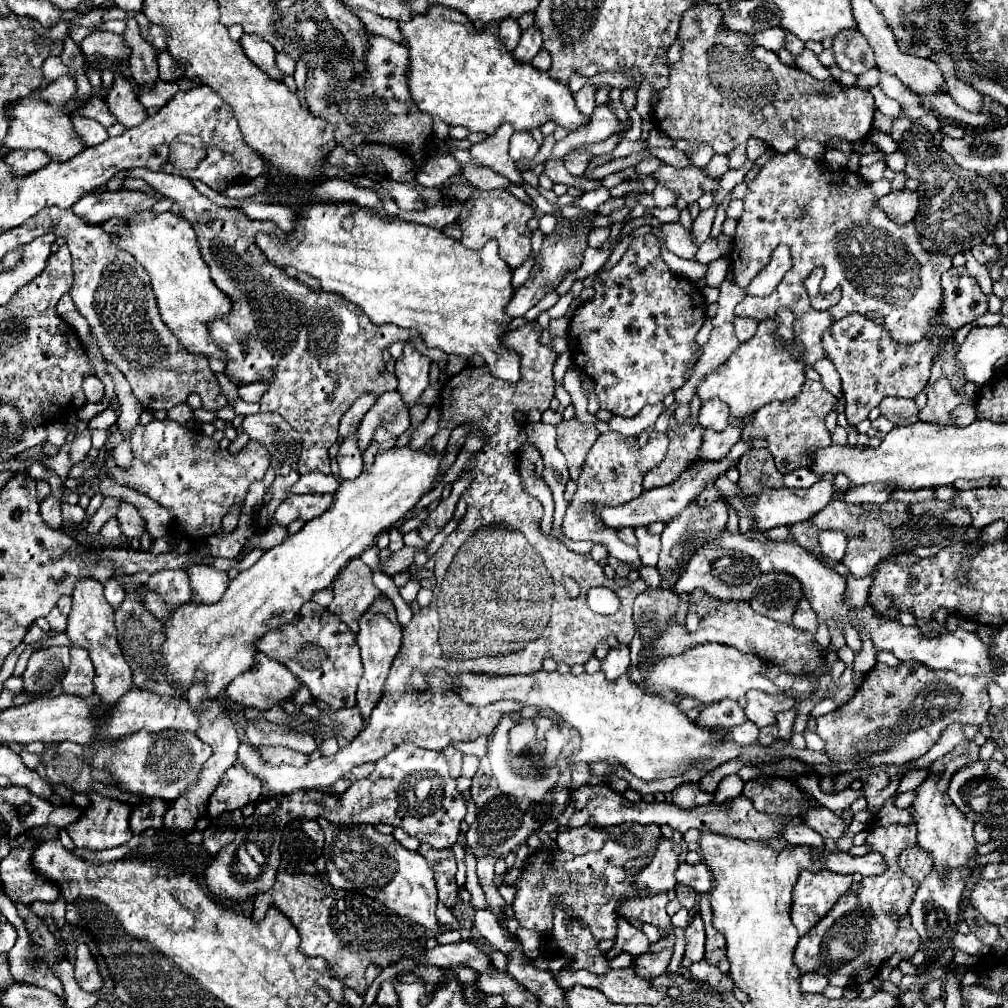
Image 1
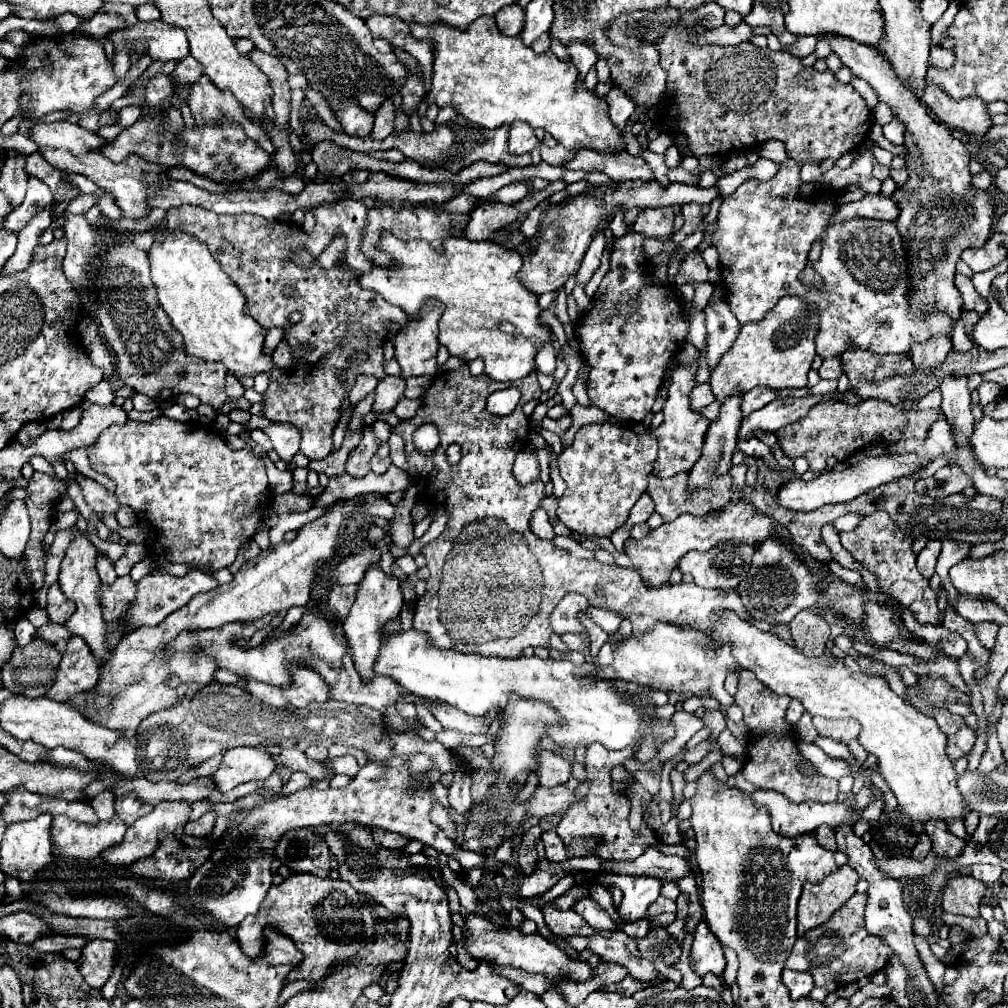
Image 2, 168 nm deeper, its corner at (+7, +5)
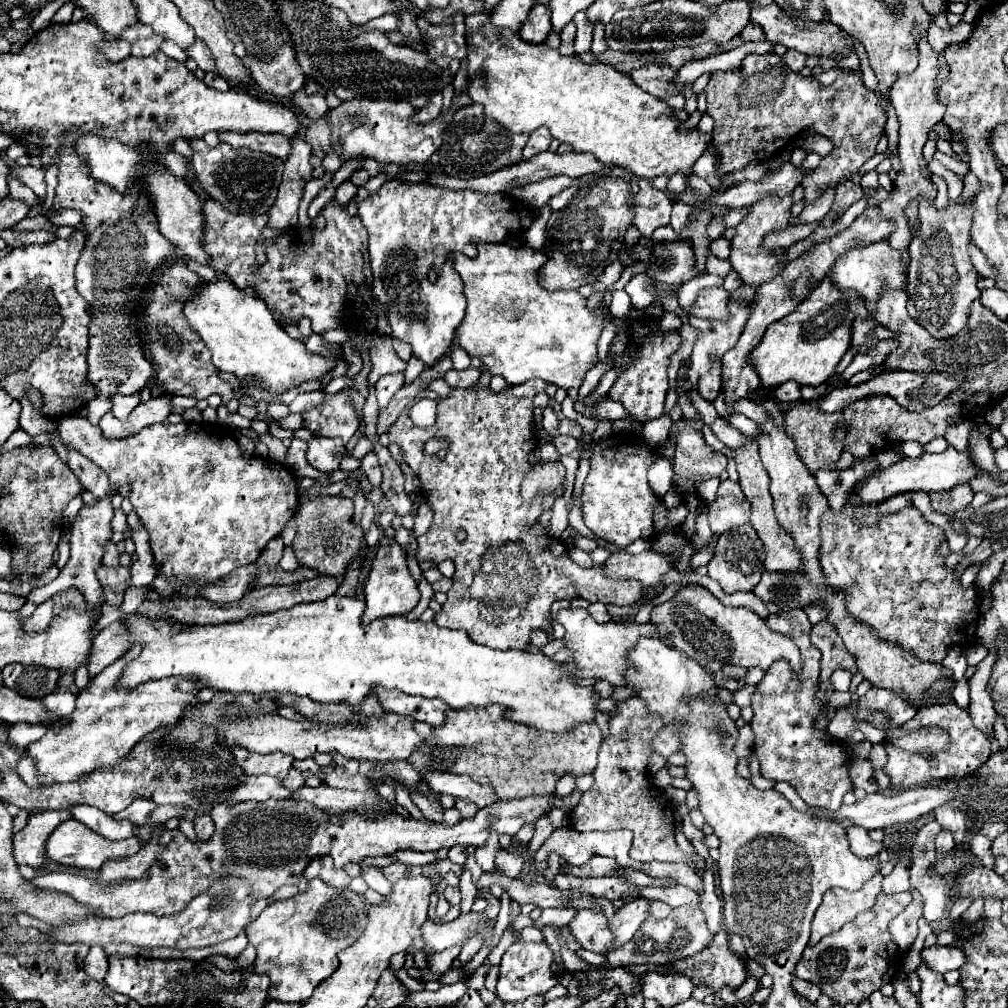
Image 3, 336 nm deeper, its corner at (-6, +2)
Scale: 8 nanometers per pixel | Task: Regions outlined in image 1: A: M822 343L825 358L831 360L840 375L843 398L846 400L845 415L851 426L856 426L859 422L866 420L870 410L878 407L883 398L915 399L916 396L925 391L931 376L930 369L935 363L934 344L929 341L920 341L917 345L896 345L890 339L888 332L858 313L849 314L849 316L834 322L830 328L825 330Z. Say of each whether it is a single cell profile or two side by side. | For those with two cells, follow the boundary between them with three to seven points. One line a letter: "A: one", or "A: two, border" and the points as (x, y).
A: one

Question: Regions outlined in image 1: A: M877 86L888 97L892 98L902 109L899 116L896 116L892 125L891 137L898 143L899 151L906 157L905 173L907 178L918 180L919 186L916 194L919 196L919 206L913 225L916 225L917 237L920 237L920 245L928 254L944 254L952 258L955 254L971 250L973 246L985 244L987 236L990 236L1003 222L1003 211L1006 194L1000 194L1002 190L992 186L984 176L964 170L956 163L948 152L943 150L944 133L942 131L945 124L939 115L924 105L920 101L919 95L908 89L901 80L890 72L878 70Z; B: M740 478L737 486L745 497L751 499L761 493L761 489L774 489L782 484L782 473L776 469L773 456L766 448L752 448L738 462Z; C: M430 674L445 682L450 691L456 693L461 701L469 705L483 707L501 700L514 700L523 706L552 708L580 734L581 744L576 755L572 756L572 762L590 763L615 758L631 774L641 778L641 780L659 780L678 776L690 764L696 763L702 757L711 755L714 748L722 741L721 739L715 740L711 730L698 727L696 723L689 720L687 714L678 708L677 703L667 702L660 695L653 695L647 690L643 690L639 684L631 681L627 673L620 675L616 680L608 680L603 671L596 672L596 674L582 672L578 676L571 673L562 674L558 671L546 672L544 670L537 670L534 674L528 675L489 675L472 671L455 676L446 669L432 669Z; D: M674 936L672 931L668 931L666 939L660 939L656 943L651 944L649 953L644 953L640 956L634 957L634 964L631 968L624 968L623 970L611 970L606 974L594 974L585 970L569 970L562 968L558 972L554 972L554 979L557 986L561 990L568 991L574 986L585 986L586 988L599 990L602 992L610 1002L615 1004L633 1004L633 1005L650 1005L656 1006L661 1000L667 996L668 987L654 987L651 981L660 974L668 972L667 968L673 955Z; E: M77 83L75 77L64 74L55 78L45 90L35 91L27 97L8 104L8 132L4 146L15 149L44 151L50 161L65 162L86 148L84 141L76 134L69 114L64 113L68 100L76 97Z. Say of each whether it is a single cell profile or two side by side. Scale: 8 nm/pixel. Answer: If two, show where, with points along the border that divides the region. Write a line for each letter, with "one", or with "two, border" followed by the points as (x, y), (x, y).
A: one
B: one
C: one
D: two, border (630, 968), (640, 977), (646, 977), (651, 980)
E: one

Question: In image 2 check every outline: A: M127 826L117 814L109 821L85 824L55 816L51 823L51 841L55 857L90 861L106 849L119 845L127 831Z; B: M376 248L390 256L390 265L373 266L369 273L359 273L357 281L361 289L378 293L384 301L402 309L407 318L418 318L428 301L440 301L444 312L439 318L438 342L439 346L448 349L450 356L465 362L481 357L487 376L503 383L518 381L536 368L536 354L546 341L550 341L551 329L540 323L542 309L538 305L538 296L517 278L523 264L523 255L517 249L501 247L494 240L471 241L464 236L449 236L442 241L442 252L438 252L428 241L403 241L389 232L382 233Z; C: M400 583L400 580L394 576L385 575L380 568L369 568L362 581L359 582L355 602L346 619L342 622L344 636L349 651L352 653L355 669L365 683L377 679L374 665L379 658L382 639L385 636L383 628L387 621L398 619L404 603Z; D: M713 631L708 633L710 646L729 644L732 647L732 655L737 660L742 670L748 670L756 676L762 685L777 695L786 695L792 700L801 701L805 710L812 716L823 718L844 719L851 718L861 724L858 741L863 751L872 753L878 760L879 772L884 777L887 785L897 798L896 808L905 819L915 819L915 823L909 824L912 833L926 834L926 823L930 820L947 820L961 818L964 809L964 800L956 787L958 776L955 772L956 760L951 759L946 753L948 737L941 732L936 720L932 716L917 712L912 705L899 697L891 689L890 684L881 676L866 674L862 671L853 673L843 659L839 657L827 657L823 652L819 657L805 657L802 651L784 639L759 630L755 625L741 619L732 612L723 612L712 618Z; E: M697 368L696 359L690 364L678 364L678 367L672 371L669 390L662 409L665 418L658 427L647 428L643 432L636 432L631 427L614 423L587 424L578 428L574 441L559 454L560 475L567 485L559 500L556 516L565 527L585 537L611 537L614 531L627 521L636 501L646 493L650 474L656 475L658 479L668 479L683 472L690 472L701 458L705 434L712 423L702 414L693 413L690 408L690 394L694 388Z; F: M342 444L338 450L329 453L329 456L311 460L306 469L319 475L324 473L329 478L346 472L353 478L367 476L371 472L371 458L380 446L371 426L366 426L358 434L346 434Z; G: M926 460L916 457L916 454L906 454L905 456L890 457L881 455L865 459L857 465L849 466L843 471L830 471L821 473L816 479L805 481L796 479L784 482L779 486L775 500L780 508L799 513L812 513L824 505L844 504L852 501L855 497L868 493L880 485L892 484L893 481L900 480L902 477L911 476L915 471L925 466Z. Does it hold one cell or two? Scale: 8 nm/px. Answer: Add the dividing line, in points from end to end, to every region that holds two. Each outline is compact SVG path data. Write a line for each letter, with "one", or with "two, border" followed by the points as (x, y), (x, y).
A: one
B: one
C: one
D: one
E: two, border (652, 428), (651, 430), (656, 436), (657, 441), (657, 456), (651, 465), (652, 473)
F: two, border (361, 433), (360, 442), (347, 456), (344, 465), (346, 471)
G: one

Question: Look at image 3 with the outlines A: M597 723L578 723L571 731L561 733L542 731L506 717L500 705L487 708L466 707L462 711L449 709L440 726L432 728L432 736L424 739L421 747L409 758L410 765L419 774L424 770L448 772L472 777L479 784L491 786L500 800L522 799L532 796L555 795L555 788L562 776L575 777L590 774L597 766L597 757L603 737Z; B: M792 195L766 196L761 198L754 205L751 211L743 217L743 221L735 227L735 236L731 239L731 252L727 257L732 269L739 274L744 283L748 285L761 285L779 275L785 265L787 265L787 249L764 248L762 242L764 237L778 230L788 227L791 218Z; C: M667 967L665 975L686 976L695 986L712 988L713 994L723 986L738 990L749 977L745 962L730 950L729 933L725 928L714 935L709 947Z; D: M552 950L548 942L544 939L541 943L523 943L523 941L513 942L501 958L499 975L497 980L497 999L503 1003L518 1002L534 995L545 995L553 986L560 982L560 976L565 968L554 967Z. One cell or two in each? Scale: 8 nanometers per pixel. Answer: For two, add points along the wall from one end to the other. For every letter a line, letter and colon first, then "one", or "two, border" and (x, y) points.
A: one
B: one
C: one
D: one

